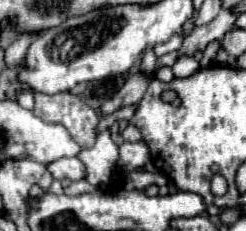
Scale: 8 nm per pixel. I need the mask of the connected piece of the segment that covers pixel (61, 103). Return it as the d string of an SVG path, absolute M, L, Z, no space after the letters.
M33 93L33 97L35 97L33 113L37 117L41 117L47 123L61 123L83 149L95 145L97 125L101 117L95 109L91 109L85 103L81 95Z

